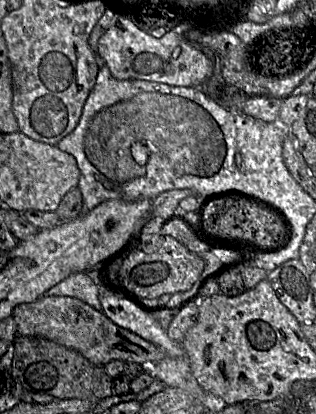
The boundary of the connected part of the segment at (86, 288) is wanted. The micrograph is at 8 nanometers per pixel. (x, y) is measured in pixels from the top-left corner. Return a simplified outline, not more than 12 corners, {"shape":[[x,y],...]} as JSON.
{"shape":[[88,272],[73,273],[42,296],[77,298],[102,311],[98,285]]}

